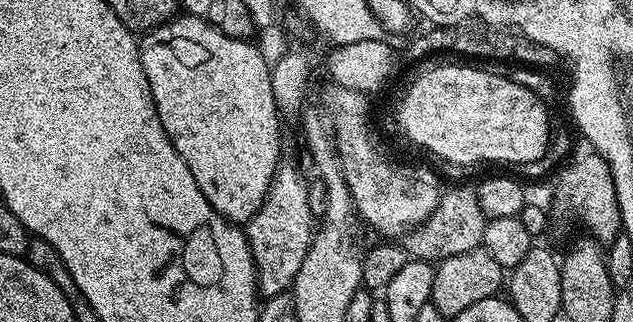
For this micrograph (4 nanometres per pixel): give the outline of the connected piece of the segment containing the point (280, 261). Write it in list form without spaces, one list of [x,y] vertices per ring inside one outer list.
[[[288,157],[281,158],[263,205],[246,224],[246,234],[257,269],[256,286],[259,294],[267,297],[288,291],[298,277],[298,269],[302,269],[302,261],[306,261],[314,234],[312,207],[308,204],[308,183]]]

